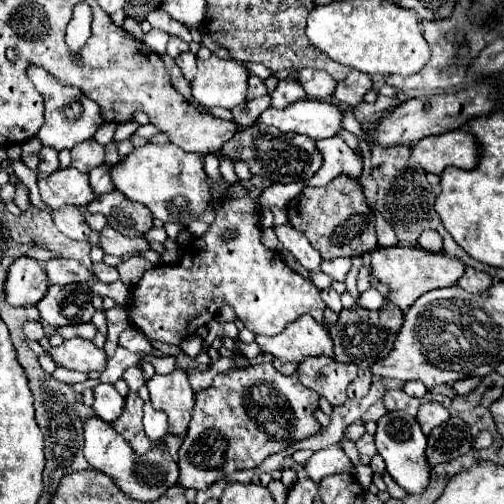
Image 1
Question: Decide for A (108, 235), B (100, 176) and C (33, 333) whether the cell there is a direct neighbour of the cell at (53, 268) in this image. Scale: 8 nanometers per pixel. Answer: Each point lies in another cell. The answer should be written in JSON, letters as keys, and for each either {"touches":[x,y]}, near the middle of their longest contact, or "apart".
{"A":"apart","B":"apart","C":"apart"}

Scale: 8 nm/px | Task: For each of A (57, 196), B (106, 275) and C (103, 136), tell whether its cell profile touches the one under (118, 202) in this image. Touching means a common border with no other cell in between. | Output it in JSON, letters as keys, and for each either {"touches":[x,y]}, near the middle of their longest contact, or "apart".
{"A":{"touches":[89,202]},"B":"apart","C":"apart"}

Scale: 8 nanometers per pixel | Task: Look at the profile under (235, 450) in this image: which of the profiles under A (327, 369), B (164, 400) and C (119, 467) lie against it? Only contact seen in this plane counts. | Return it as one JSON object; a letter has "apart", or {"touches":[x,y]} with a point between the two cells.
{"A":{"touches":[306,386]},"B":{"touches":[190,412]},"C":{"touches":[178,471]}}

